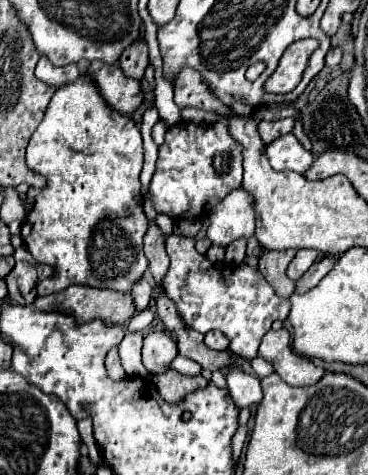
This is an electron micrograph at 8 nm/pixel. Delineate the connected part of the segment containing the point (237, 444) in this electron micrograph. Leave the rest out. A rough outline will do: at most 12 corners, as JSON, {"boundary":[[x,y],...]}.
{"boundary":[[237,429],[231,441],[233,459],[239,459],[247,429]]}

